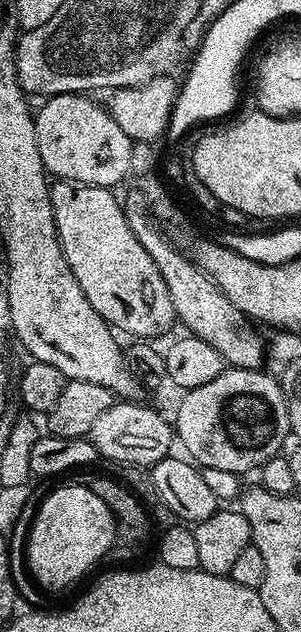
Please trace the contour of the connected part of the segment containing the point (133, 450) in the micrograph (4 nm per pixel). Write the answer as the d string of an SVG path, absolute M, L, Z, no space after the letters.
M121 399L111 407L107 407L107 411L103 411L103 415L99 415L99 419L95 419L95 423L91 423L91 431L87 436L102 458L106 457L109 461L122 461L122 466L125 467L152 467L155 462L170 456L172 449L169 448L175 445L175 429L170 418L168 421L163 414L156 413L149 405L137 404L141 403Z

